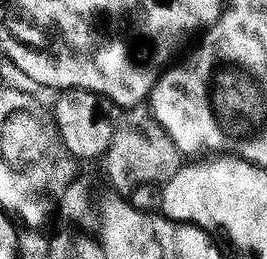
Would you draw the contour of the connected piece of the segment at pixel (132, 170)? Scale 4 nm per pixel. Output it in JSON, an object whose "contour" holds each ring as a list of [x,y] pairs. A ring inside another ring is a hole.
{"contour":[[[143,110],[132,111],[128,116],[131,117],[124,124],[122,121],[116,127],[113,146],[109,146],[105,157],[105,170],[110,182],[123,194],[143,185],[166,185],[184,168],[185,157],[154,116]]]}

